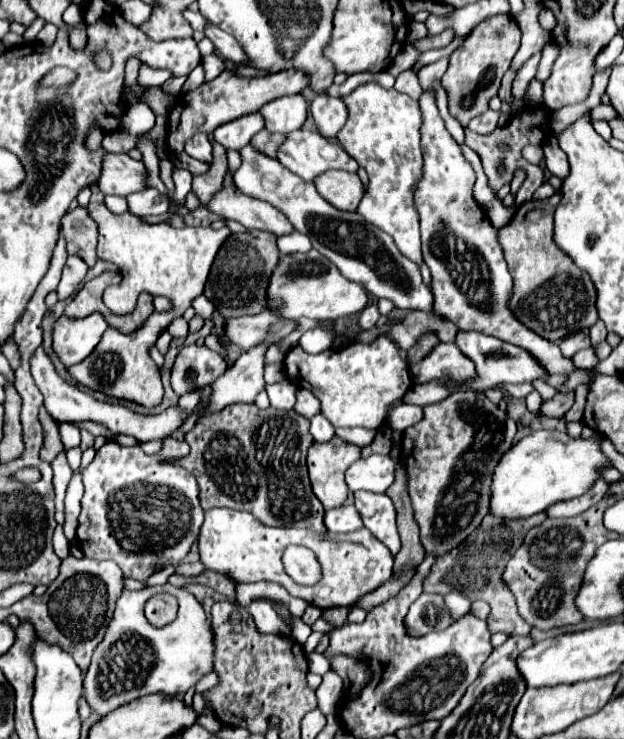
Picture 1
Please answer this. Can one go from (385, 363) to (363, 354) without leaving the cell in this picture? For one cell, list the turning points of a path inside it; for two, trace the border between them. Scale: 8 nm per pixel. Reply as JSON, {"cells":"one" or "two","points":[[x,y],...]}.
{"cells":"one","points":[[385,358]]}

